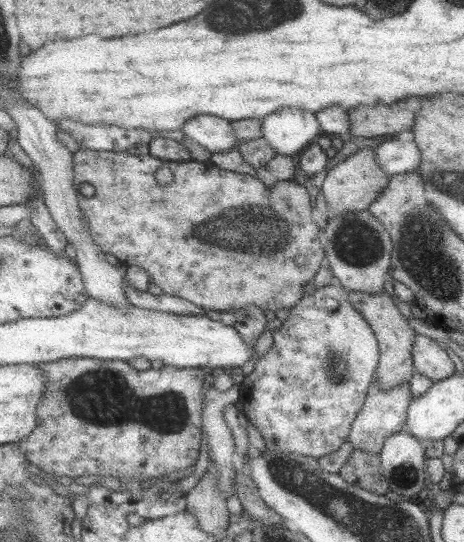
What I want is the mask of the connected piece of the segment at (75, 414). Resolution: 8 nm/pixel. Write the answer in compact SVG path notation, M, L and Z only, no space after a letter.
M64 358L53 363L42 363L39 366L45 376L47 376L48 389L46 390L44 399L40 402L38 409L38 427L30 434L29 437L19 442L23 454L28 461L34 466L43 470L48 475L58 474L69 477L81 475L98 475L113 476L121 479L132 479L139 475L144 480L151 477L157 478L165 475L179 476L189 474L201 454L201 446L203 446L203 429L204 429L204 408L206 407L206 389L205 389L205 370L201 367L177 369L177 367L164 366L159 370L145 370L139 372L135 370L129 362L124 360L101 360L100 358Z

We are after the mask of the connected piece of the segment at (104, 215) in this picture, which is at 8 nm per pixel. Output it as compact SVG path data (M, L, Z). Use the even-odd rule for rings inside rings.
M80 148L74 152L76 189L81 192L81 186L85 182L94 187L95 194L87 197L81 192L81 210L90 222L90 230L93 232L97 244L109 254L115 256L120 262L127 265L142 266L148 270L152 282L159 286L163 292L169 293L180 298L185 298L197 306L206 310L227 312L236 314L244 307L257 306L270 315L281 309L293 309L305 297L306 293L313 286L317 273L323 266L326 250L321 246L319 234L323 231L313 220L313 200L307 188L301 183L298 184L291 180L282 180L277 184L267 186L261 178L255 178L250 174L241 174L230 170L223 170L217 166L213 160L197 160L192 158L190 161L167 161L157 158L151 154L128 154L114 153L113 151L94 151L91 149ZM168 167L175 175L174 179L166 185L161 186L155 178L157 168Z

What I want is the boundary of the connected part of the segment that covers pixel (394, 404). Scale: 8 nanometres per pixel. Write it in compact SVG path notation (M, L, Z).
M375 380L368 392L364 409L358 414L352 426L349 441L353 444L353 448L355 450L365 450L371 452L371 454L381 453L385 442L393 436L393 432L399 431L399 428L406 424L408 406L412 402L412 397L407 382L403 382L397 387L393 386L393 390L383 390Z

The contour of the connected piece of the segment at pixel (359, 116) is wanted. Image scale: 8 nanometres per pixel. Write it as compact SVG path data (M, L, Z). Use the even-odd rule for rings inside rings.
M405 98L401 102L393 102L388 105L361 106L350 110L352 120L352 132L355 136L373 138L385 136L385 134L405 136L410 134L416 118L416 112L421 108L421 102L425 98Z

